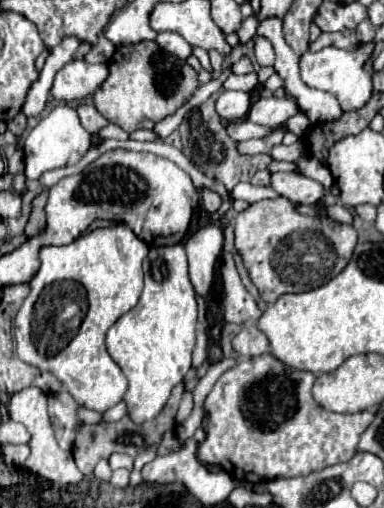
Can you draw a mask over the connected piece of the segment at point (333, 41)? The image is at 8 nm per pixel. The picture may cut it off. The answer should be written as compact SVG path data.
M355 30L323 32L313 44L309 44L309 50L317 52L323 46L337 46L337 48L343 48L343 50L355 50L355 48L359 48L359 42L357 42L357 36L355 36Z

